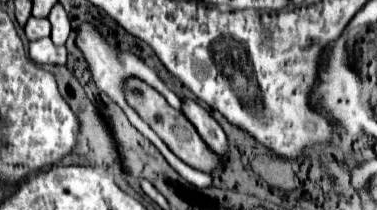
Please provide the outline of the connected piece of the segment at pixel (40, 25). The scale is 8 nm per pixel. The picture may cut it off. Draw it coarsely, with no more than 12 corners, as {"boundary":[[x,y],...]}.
{"boundary":[[29,18],[25,24],[27,38],[39,40],[51,34],[47,18]]}

